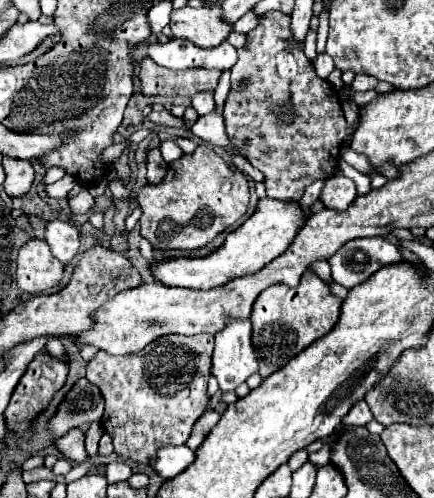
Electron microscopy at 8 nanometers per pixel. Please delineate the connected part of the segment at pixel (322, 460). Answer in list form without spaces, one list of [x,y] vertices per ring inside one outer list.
[[[326,442],[324,446],[322,446],[322,450],[318,450],[318,452],[314,452],[314,454],[310,454],[310,462],[316,462],[316,468],[322,468],[322,466],[326,466],[328,464],[328,454],[330,454],[330,446],[328,446],[330,442]]]

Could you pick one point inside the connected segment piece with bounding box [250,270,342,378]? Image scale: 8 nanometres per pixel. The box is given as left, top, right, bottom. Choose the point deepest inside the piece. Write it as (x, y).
(286, 320)

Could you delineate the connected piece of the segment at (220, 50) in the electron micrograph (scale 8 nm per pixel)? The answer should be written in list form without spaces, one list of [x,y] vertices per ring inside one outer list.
[[[172,38],[166,44],[154,42],[148,46],[148,56],[170,70],[186,70],[186,68],[218,68],[230,70],[236,60],[238,52],[234,46],[220,44],[218,48],[198,48],[188,40]]]

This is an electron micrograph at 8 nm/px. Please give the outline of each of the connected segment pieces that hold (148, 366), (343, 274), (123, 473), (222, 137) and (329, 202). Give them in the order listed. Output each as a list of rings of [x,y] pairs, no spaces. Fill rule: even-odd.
[[[196,334],[196,336],[162,336],[150,342],[142,352],[134,356],[110,356],[100,350],[86,366],[86,378],[98,386],[104,400],[106,410],[102,416],[104,430],[112,436],[114,452],[122,454],[122,458],[130,458],[134,462],[148,462],[156,450],[164,444],[184,444],[192,432],[194,422],[206,412],[208,396],[206,386],[210,378],[210,352],[214,348],[212,334]]]
[[[382,236],[350,240],[328,258],[334,282],[346,288],[354,288],[368,280],[382,266],[398,262],[402,262],[402,254]]]
[[[110,462],[106,466],[106,480],[108,482],[122,482],[132,476],[132,468],[124,462]]]
[[[222,108],[198,118],[198,122],[192,126],[192,132],[194,132],[196,138],[200,138],[200,140],[204,140],[208,144],[214,144],[218,148],[228,150],[230,154],[238,154],[238,156],[246,158],[238,148],[232,146],[228,134],[226,134]]]
[[[332,176],[330,180],[326,180],[320,192],[320,202],[336,212],[346,210],[354,198],[356,198],[356,186],[350,178],[344,176]]]

